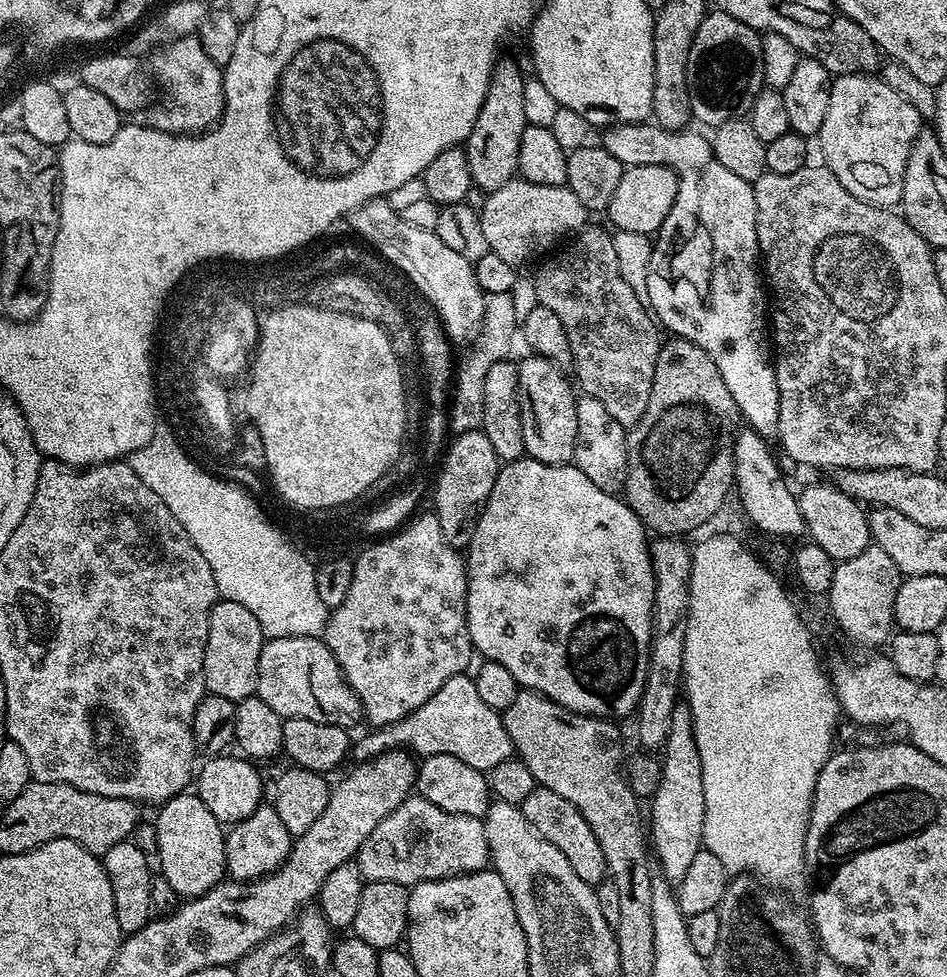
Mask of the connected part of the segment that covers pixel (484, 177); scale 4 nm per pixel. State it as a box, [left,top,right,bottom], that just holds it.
[464,59,529,191]

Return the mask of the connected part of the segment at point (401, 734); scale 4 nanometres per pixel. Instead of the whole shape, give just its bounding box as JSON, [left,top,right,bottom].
[354,674,514,774]

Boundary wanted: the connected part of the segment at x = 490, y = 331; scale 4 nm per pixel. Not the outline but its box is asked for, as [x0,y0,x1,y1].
[446,293,518,435]

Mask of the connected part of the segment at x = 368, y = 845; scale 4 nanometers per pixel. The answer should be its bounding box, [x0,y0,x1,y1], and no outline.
[354,794,490,886]

